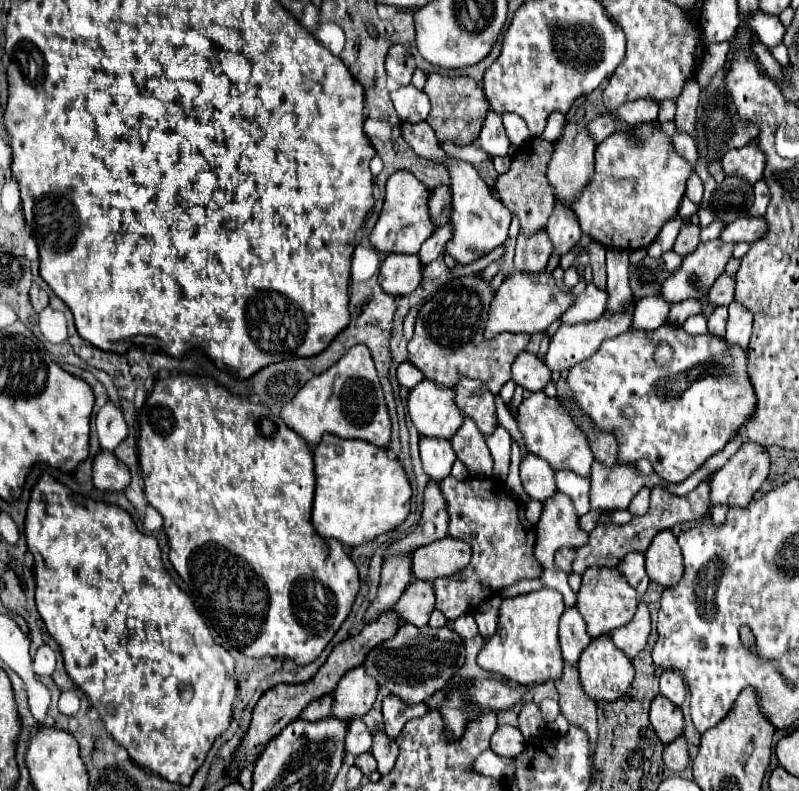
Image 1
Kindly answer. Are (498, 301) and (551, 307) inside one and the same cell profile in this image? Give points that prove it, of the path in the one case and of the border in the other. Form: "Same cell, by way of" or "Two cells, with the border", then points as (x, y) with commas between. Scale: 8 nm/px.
Same cell, by way of (524, 306), (541, 319)

